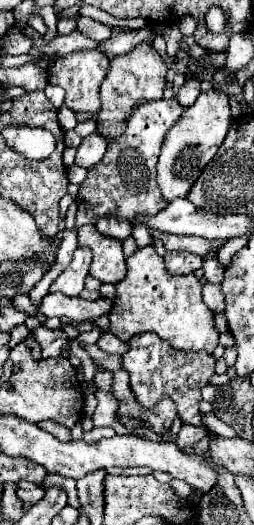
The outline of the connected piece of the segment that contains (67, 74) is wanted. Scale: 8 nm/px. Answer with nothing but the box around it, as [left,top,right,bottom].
[48,51,110,113]

